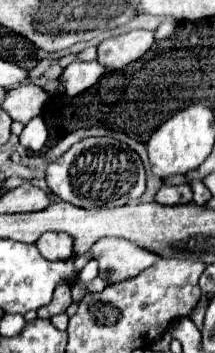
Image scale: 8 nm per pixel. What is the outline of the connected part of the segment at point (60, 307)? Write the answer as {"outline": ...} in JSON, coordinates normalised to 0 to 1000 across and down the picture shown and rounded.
{"outline":[[[279,807],[279,813],[251,824],[251,847],[233,853],[233,864],[177,875],[177,898],[186,898],[186,904],[233,904],[233,898],[251,898],[251,892],[270,892],[270,887],[298,887],[326,858],[335,858],[326,807]]]}

